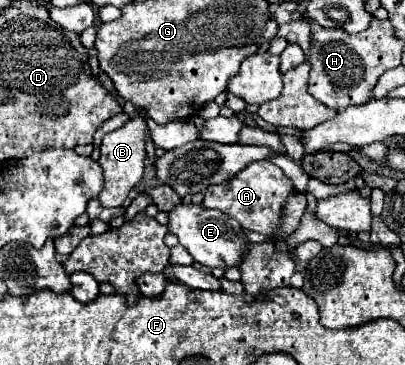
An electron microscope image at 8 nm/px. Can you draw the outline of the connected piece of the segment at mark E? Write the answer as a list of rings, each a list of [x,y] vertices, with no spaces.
[[[180,204],[168,212],[168,232],[178,236],[180,244],[192,254],[192,258],[208,268],[230,268],[238,266],[242,250],[248,242],[244,228],[222,214],[220,210],[208,210],[202,204]]]

